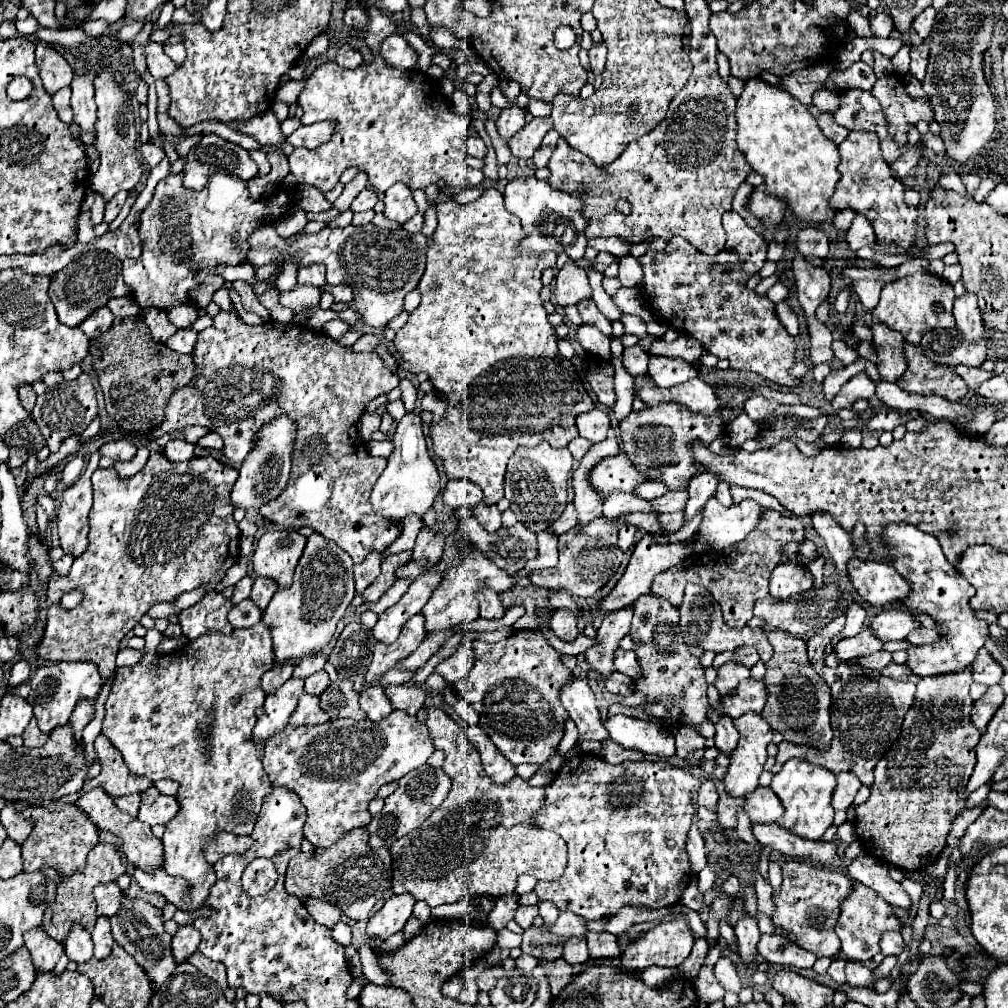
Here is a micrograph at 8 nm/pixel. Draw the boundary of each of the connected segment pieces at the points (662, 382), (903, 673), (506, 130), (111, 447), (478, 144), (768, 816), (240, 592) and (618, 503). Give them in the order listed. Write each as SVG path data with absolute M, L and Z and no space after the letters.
M651 356L649 360L649 376L655 380L661 388L671 388L677 384L683 384L697 376L697 370L693 364L687 364L679 358L667 358L667 356Z
M893 662L887 664L887 666L885 666L883 670L879 670L879 672L881 672L881 676L889 676L889 678L895 678L895 680L897 680L897 678L907 678L909 682L915 682L915 684L917 684L917 680L919 680L907 666L899 666L899 664L893 664Z
M511 102L509 108L501 110L497 118L497 128L501 138L507 142L515 132L519 132L525 126L525 110L517 106L517 102Z
M111 440L111 442L105 442L99 452L103 456L109 456L113 460L131 460L137 452L137 446L127 442L127 440Z
M479 136L467 138L467 154L475 158L485 158L485 142Z
M759 786L755 792L745 796L745 812L755 822L775 822L783 816L785 808L771 788Z
M245 576L243 580L239 580L239 582L235 584L235 592L233 592L233 598L231 598L233 604L239 604L241 600L249 598L251 586L253 586L253 578L251 578L251 576Z
M611 492L611 496L605 498L603 504L605 518L617 518L619 514L627 512L651 512L649 502L637 498L635 494L625 494L625 492Z

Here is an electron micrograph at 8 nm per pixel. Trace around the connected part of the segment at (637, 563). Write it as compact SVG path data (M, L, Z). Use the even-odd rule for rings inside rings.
M645 534L645 536L637 542L637 546L635 546L633 556L631 556L631 560L629 560L629 566L627 566L625 574L621 576L621 580L617 582L617 586L613 588L613 592L603 600L603 604L601 604L599 610L603 610L603 612L613 612L613 610L623 610L623 608L631 606L639 596L643 596L643 594L649 592L651 582L653 582L653 578L655 578L657 574L661 574L661 572L673 568L675 564L683 562L685 558L689 558L689 556L693 554L691 548L687 548L687 544L691 544L691 540L661 544L661 542L657 542L651 534Z

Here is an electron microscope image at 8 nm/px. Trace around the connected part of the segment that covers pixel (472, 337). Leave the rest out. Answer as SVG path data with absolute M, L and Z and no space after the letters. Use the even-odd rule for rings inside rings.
M487 188L479 200L469 202L469 204L457 204L453 198L441 202L437 206L437 218L439 218L439 226L431 236L433 242L427 248L427 268L425 268L425 274L423 274L423 278L419 282L421 304L409 314L407 324L397 332L397 336L393 340L393 348L403 356L403 362L407 364L409 372L413 372L413 374L427 372L431 384L435 386L435 390L439 390L447 398L449 406L447 406L445 418L431 428L433 452L435 452L435 456L439 456L443 460L445 474L449 478L469 478L469 480L473 480L475 484L479 484L483 488L483 494L485 494L483 502L485 504L497 504L503 498L503 476L505 476L505 466L507 466L507 460L511 458L511 454L519 446L535 446L541 440L547 440L553 448L567 446L577 436L577 428L575 428L577 414L589 412L593 408L593 400L587 394L587 390L583 386L583 380L577 374L575 366L569 360L563 360L563 356L559 354L555 330L547 320L547 312L545 312L541 296L539 296L541 286L543 286L541 284L541 274L543 274L545 268L555 266L555 254L547 252L547 254L539 254L539 256L527 256L527 254L513 252L513 238L523 238L525 232L523 232L523 226L519 224L519 218L505 210L503 196L495 188ZM433 284L439 284L439 290L431 290Z

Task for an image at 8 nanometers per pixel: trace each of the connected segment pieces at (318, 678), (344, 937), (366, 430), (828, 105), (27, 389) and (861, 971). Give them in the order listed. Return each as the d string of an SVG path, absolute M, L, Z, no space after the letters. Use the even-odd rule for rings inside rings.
M321 670L321 672L317 672L317 674L313 674L313 676L309 676L309 678L305 680L305 692L319 696L319 694L323 694L323 692L327 690L329 684L331 684L331 680L329 680L327 672Z
M339 921L331 931L333 938L342 946L346 947L352 944L351 928L346 923Z
M367 412L367 414L363 414L361 420L359 420L359 436L361 436L365 442L369 442L369 440L371 440L371 434L377 432L379 426L381 426L381 416L379 416L377 412Z
M817 90L813 94L813 104L819 108L819 112L833 112L839 106L839 94L829 90Z
M21 384L19 386L19 398L21 398L21 404L23 404L25 410L33 410L35 400L37 400L37 394L33 392L31 384Z
M849 960L847 962L847 984L849 986L867 986L867 988L873 988L873 982L871 982L871 970L855 960Z

